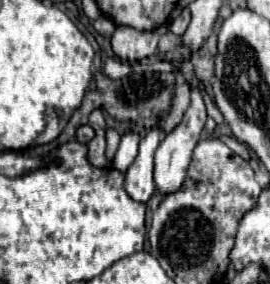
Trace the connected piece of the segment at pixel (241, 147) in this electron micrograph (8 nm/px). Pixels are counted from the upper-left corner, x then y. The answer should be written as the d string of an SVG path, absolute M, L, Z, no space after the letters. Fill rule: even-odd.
M221 136L221 140L223 140L223 142L225 142L233 152L237 152L241 158L251 160L251 154L249 154L249 150L247 150L247 146L245 146L243 142L239 142L239 140L231 138L231 136Z

